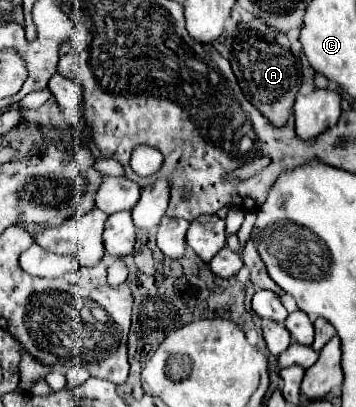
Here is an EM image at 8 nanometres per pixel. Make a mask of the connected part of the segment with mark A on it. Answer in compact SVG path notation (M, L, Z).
M266 24L260 26L260 30L248 28L248 26L238 26L232 34L226 36L224 42L228 50L228 60L232 64L232 70L238 78L238 84L248 100L274 124L274 126L284 126L298 88L300 88L300 60L292 54L290 40L286 32L280 32L276 28L268 28Z

